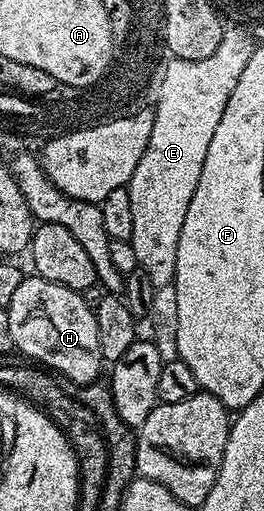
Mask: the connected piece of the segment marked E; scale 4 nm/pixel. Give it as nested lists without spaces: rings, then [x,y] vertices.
[[[224,37],[221,47],[217,47],[217,51],[205,59],[171,59],[168,62],[163,83],[157,87],[157,100],[153,105],[153,135],[149,137],[149,147],[145,147],[145,155],[141,155],[141,163],[137,163],[137,171],[133,171],[131,183],[126,186],[129,203],[133,203],[133,235],[130,239],[133,255],[137,255],[138,268],[149,275],[149,283],[153,283],[156,289],[170,285],[175,280],[177,243],[181,239],[181,227],[185,224],[185,211],[189,211],[193,191],[197,191],[197,179],[201,179],[201,167],[205,167],[205,151],[209,151],[213,131],[217,131],[217,123],[221,123],[221,115],[225,115],[225,103],[229,103],[229,95],[233,95],[237,79],[241,79],[241,71],[235,69],[237,65],[227,65],[227,40]]]

